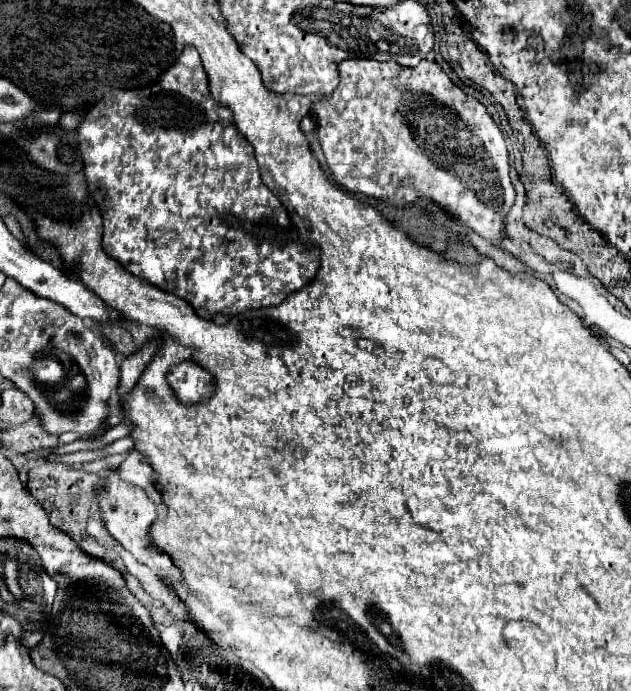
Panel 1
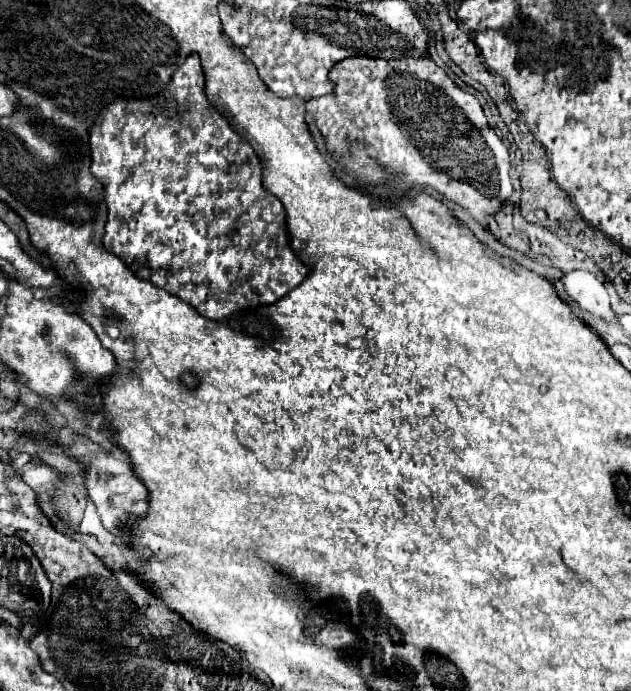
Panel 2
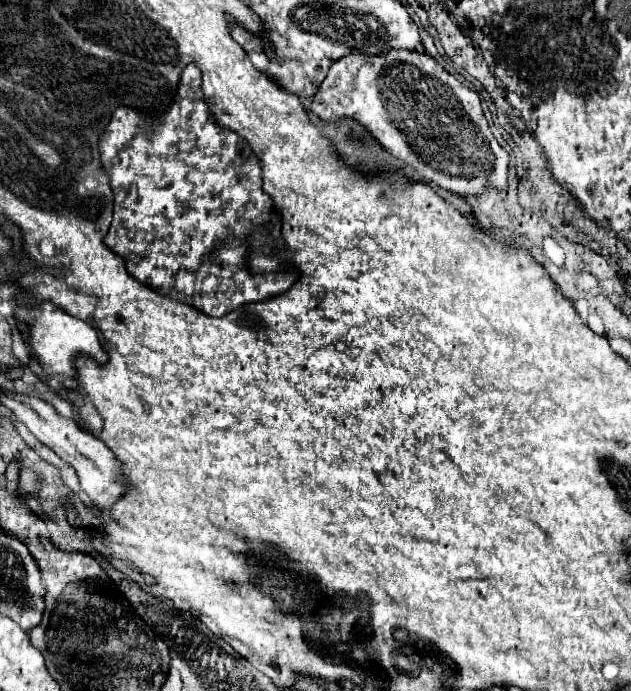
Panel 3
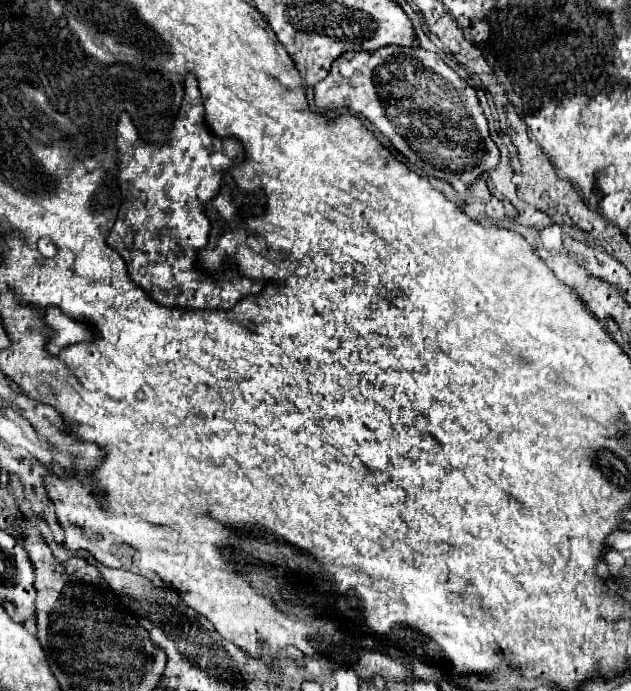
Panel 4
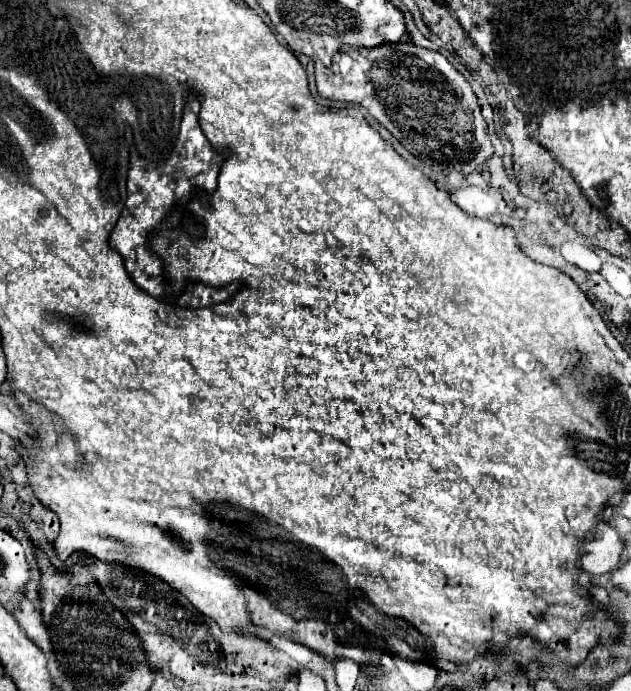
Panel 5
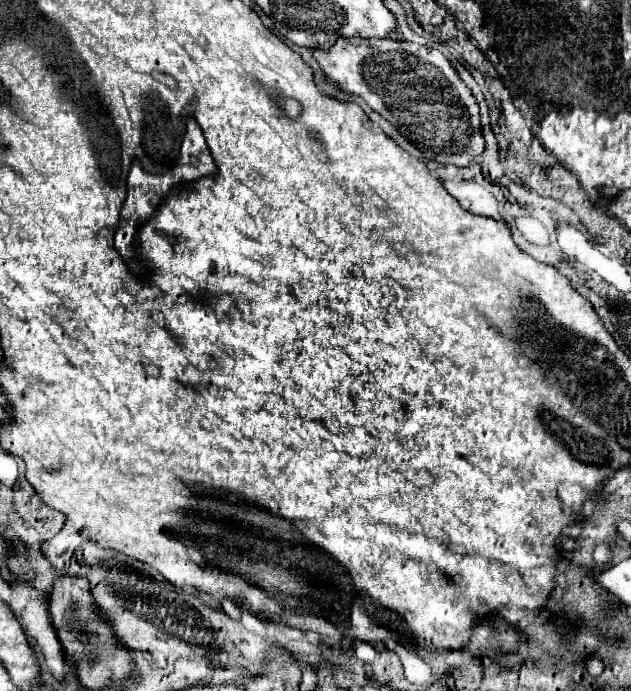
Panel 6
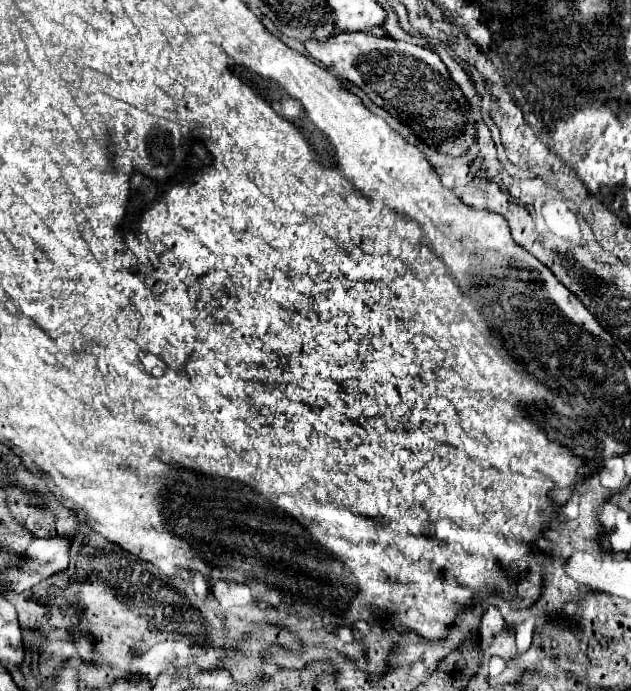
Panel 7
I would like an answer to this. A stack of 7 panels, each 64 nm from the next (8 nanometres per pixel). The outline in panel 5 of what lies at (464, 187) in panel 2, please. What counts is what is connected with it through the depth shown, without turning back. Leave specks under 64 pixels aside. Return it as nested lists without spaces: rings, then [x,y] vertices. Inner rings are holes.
[[[412,42],[384,44],[380,48],[350,48],[350,50],[338,52],[332,58],[330,68],[320,68],[320,64],[316,66],[316,88],[322,100],[330,98],[330,100],[358,104],[366,108],[368,114],[378,124],[382,124],[410,154],[414,154],[420,160],[432,160],[434,164],[442,166],[442,170],[456,166],[466,176],[494,156],[494,146],[486,134],[486,120],[480,114],[478,98],[472,86],[440,52],[420,48]],[[376,68],[380,68],[378,74],[382,70],[390,70],[388,82],[392,82],[392,86],[382,88],[382,84],[380,86],[374,84],[372,70]]]

